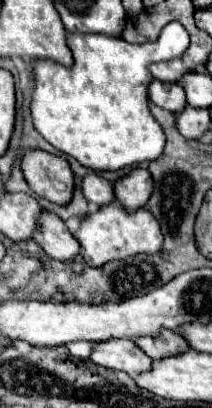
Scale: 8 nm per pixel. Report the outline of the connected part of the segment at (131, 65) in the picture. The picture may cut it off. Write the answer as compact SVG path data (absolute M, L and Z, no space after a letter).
M170 21L160 31L160 37L156 41L142 45L98 33L70 33L68 47L74 57L72 67L64 67L52 59L34 61L34 91L30 101L30 115L36 131L58 151L74 157L92 171L116 171L132 163L158 159L164 149L166 137L148 109L148 83L152 81L148 65L180 57L188 45L188 33L186 29L182 29L182 25L178 25L178 21Z

